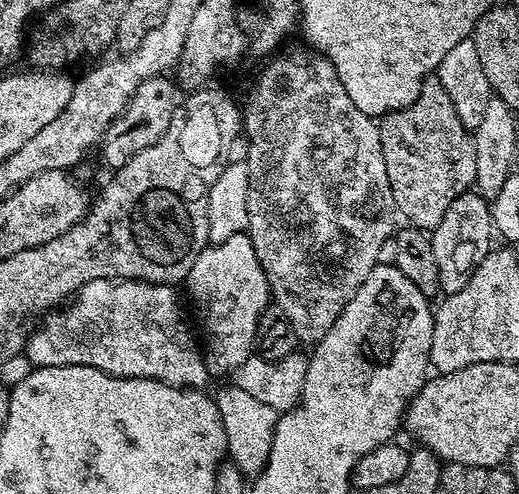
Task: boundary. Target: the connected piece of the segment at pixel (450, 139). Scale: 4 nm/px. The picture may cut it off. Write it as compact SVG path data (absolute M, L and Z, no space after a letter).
M428 79L409 107L382 114L378 127L385 175L389 175L395 209L400 214L403 212L414 228L434 230L445 211L449 211L449 203L468 192L481 173L468 126L457 115L445 87L441 87L438 80Z

